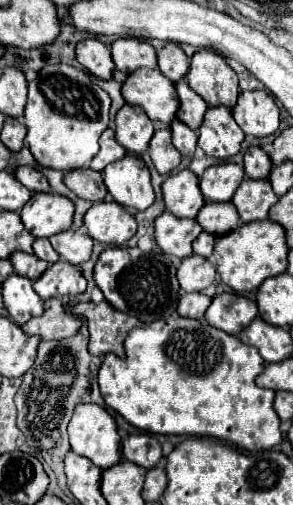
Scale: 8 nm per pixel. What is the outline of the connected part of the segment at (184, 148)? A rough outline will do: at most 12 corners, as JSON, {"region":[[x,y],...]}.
{"region":[[171,122],[173,144],[183,156],[193,158],[197,132],[183,126]]}

